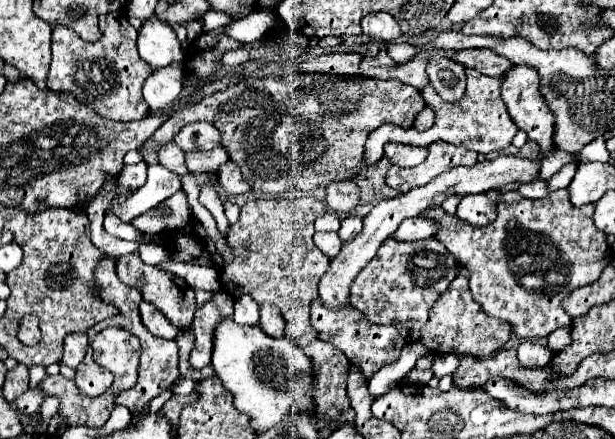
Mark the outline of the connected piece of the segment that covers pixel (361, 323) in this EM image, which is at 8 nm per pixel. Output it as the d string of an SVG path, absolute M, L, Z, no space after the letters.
M320 297L314 299L310 305L310 323L316 329L318 337L326 343L336 345L354 365L358 365L362 369L366 379L370 379L380 367L396 361L406 343L404 337L394 327L368 323L368 319L352 305L344 305L340 309L328 309L322 305Z

